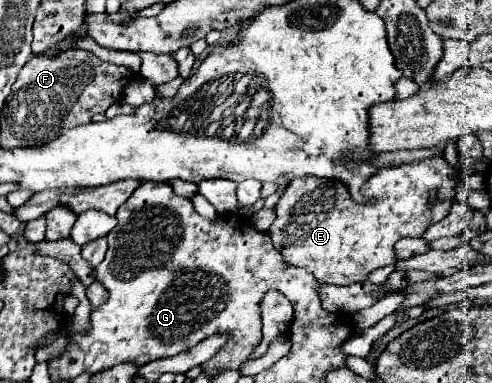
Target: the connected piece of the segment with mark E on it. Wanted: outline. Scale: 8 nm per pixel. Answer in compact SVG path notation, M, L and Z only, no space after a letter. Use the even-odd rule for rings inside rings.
M441 156L389 166L371 178L371 186L367 184L367 192L377 192L377 200L361 206L351 200L347 186L339 180L297 178L275 204L277 218L269 234L287 264L313 272L321 284L349 286L363 282L377 268L395 264L393 246L397 240L421 236L427 226L439 222L455 200L457 182L459 170L451 168ZM429 190L437 190L439 204L429 204Z

